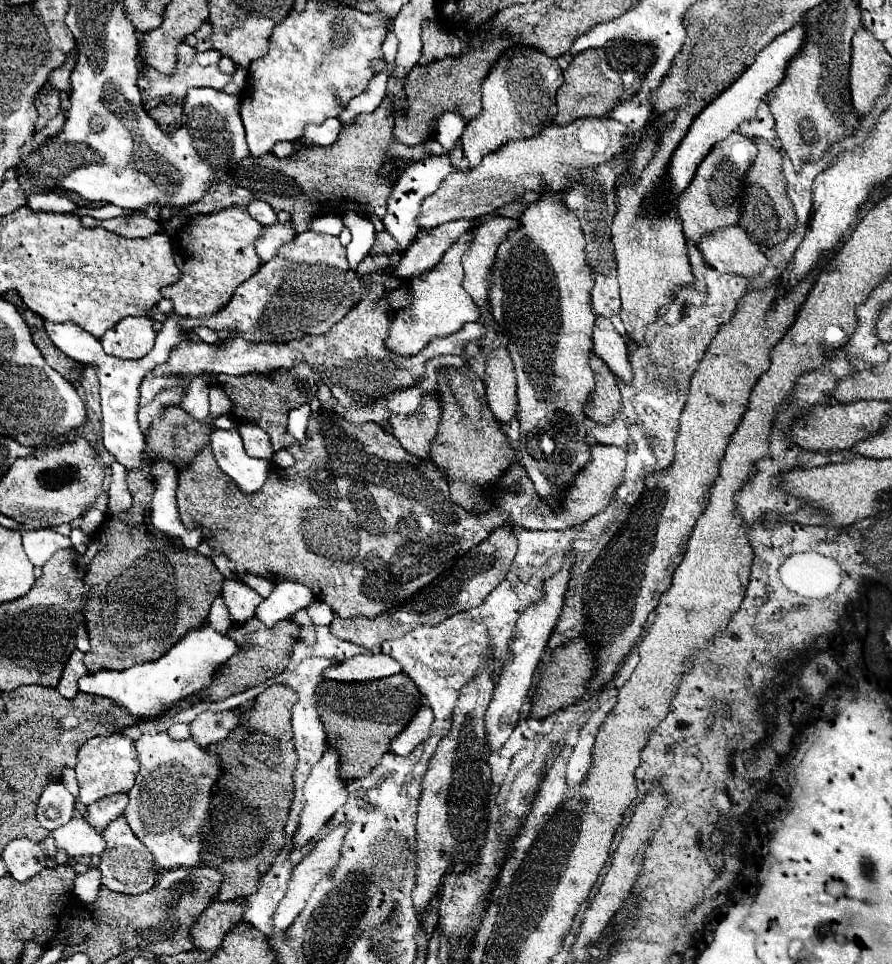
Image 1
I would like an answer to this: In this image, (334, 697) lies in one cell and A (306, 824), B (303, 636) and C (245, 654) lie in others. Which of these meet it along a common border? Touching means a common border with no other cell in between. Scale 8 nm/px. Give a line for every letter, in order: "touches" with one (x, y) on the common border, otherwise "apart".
A: touches (338, 761)
B: apart
C: apart

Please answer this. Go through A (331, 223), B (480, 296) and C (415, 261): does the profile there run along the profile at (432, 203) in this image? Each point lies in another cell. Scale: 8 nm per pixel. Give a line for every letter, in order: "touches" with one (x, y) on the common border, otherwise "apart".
A: apart
B: touches (486, 216)
C: touches (448, 222)

